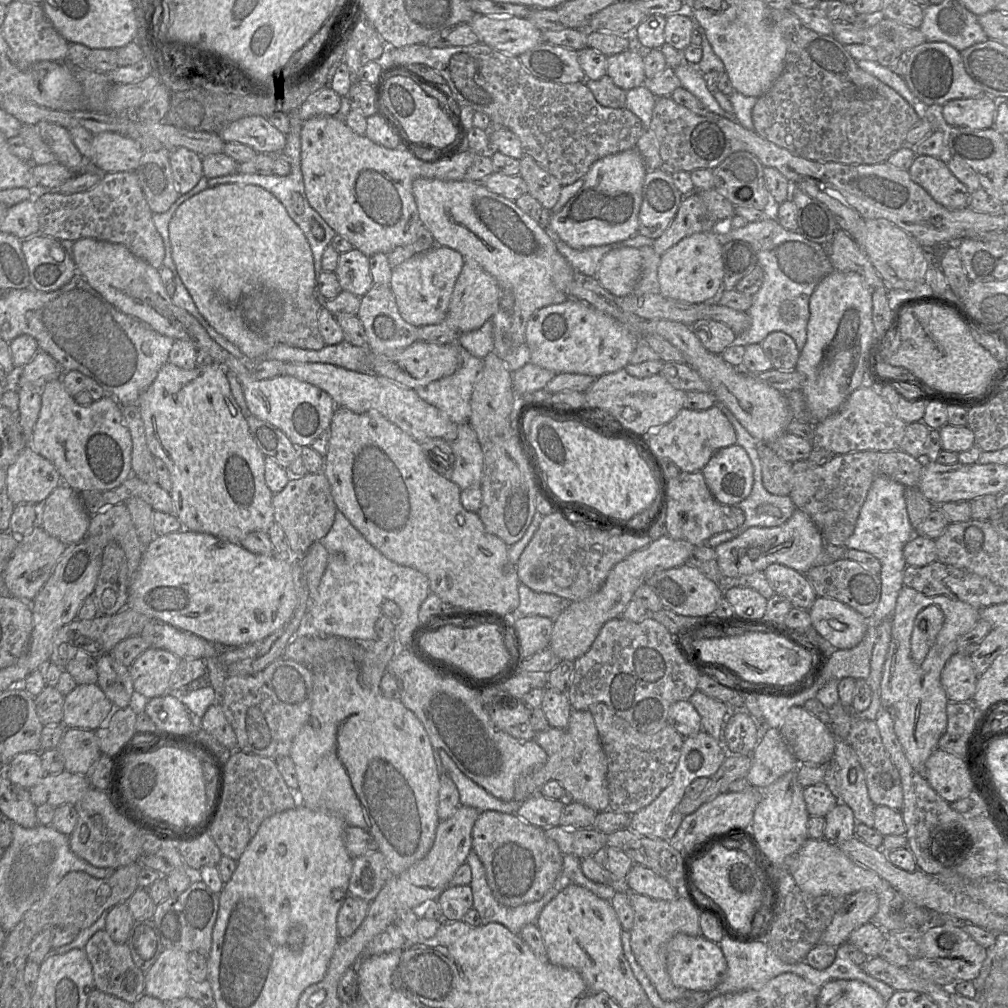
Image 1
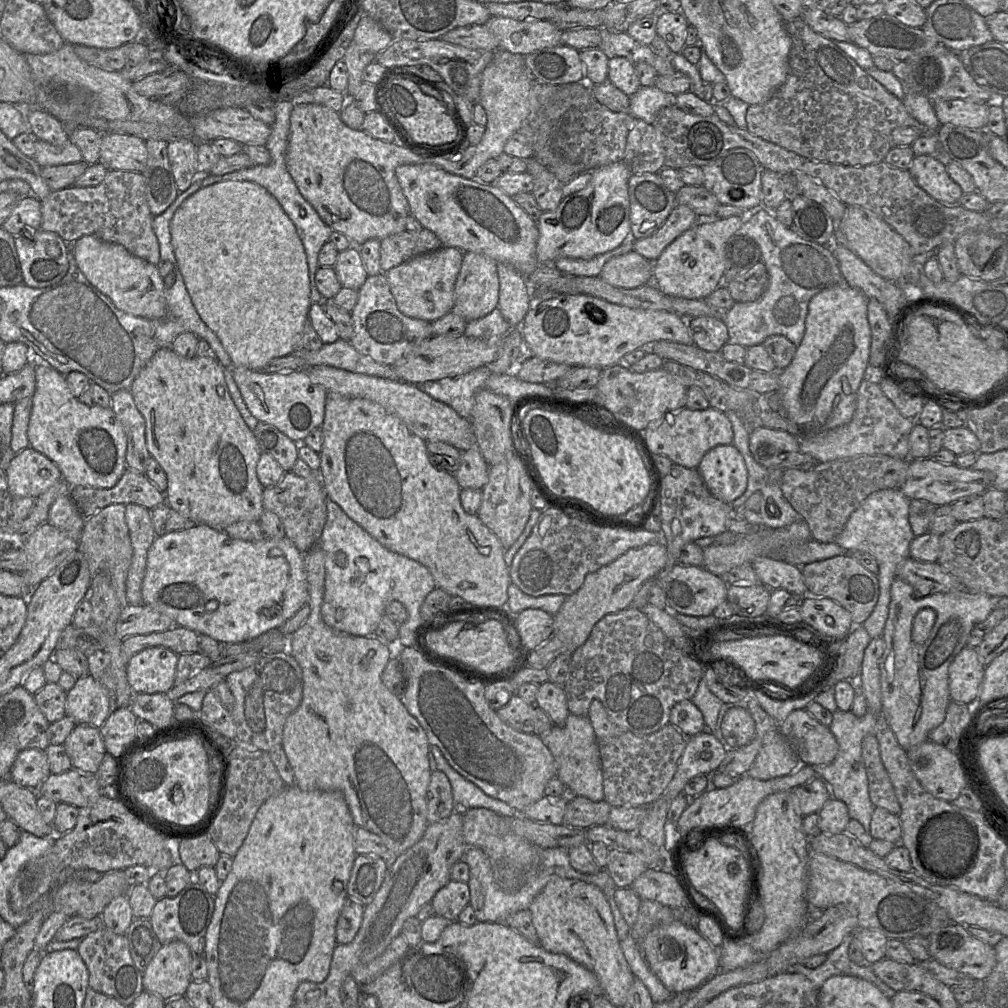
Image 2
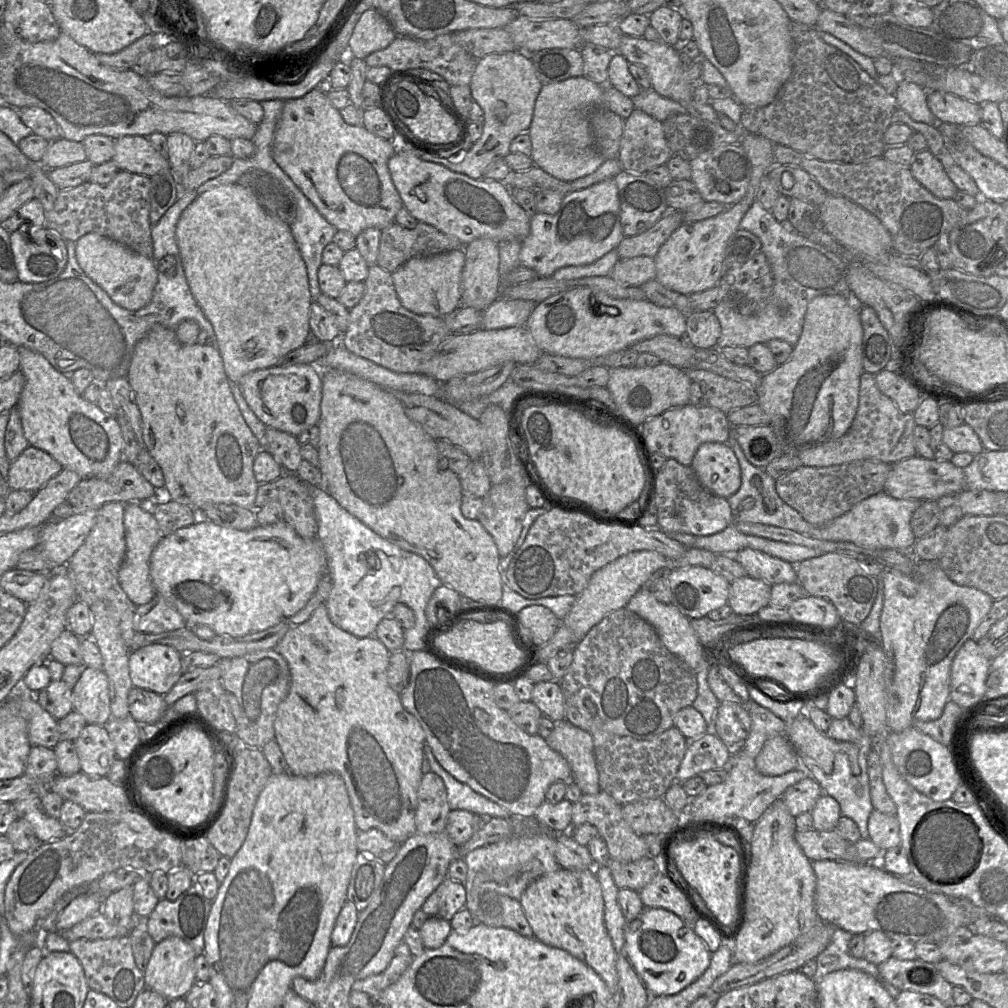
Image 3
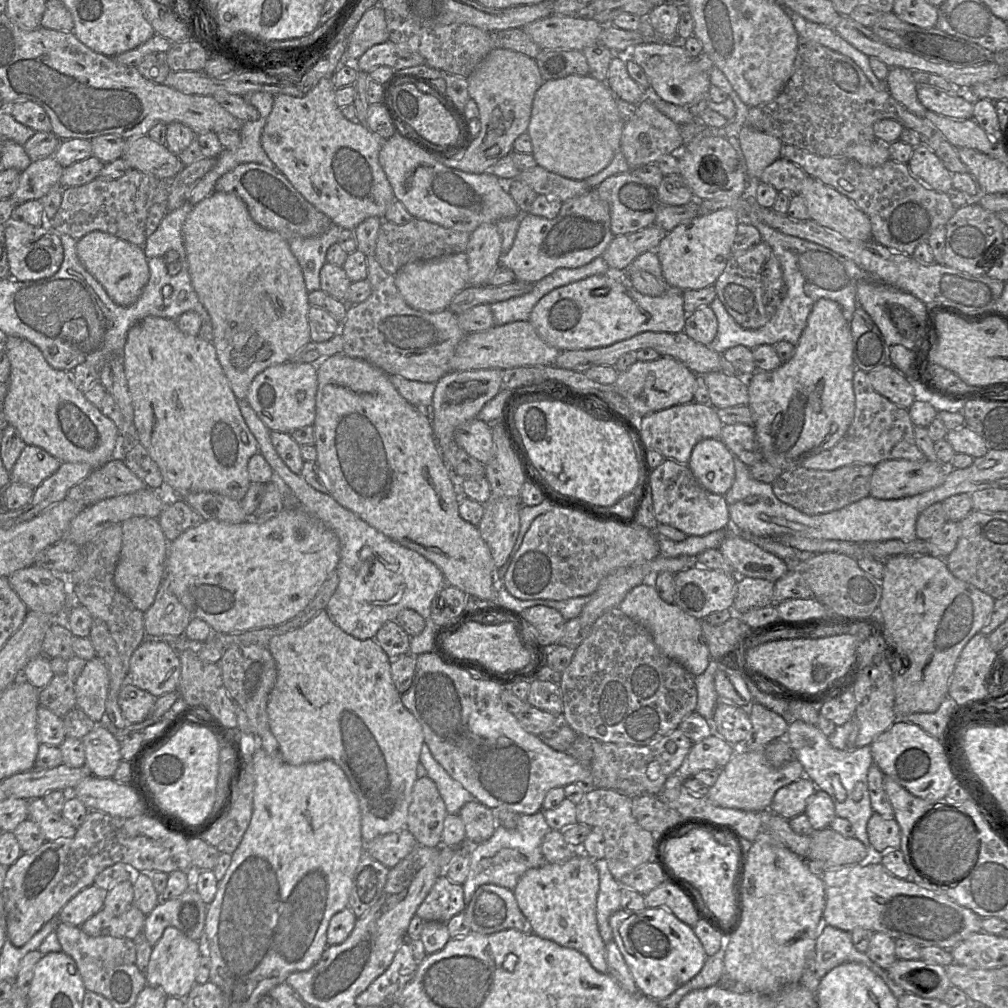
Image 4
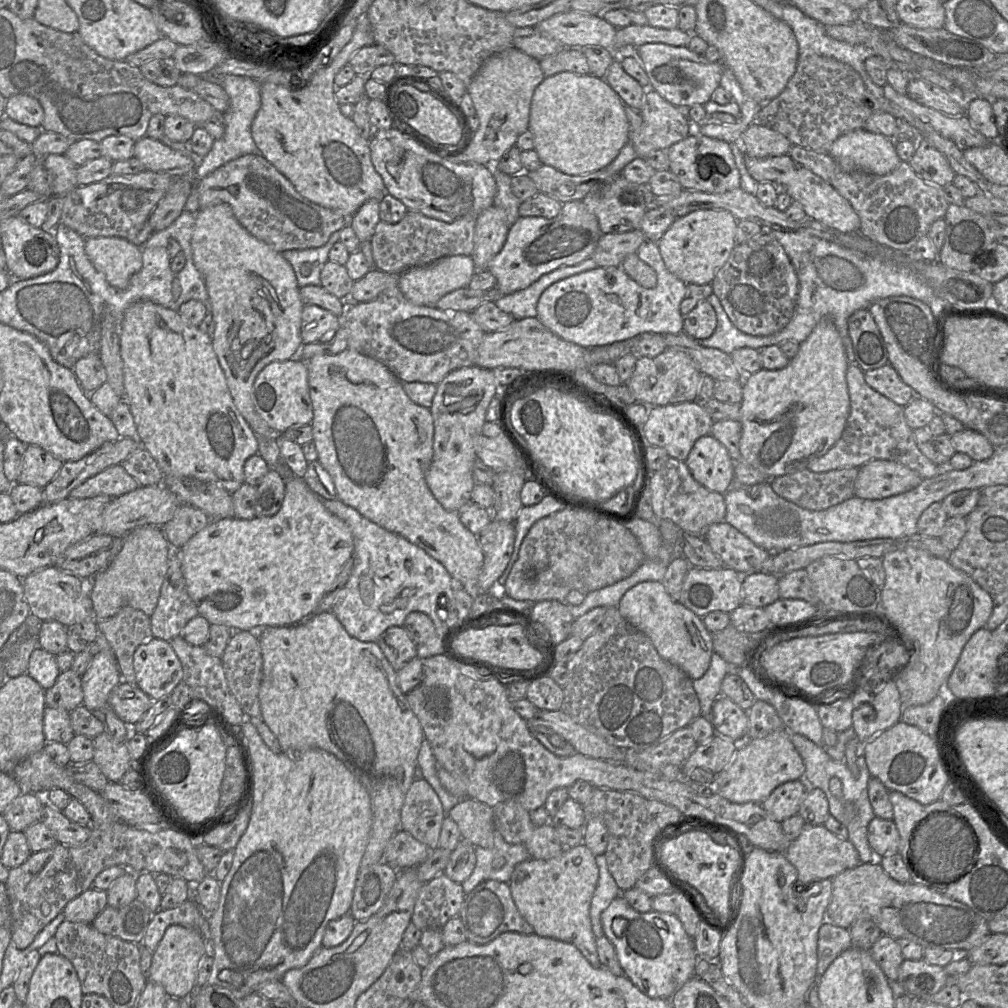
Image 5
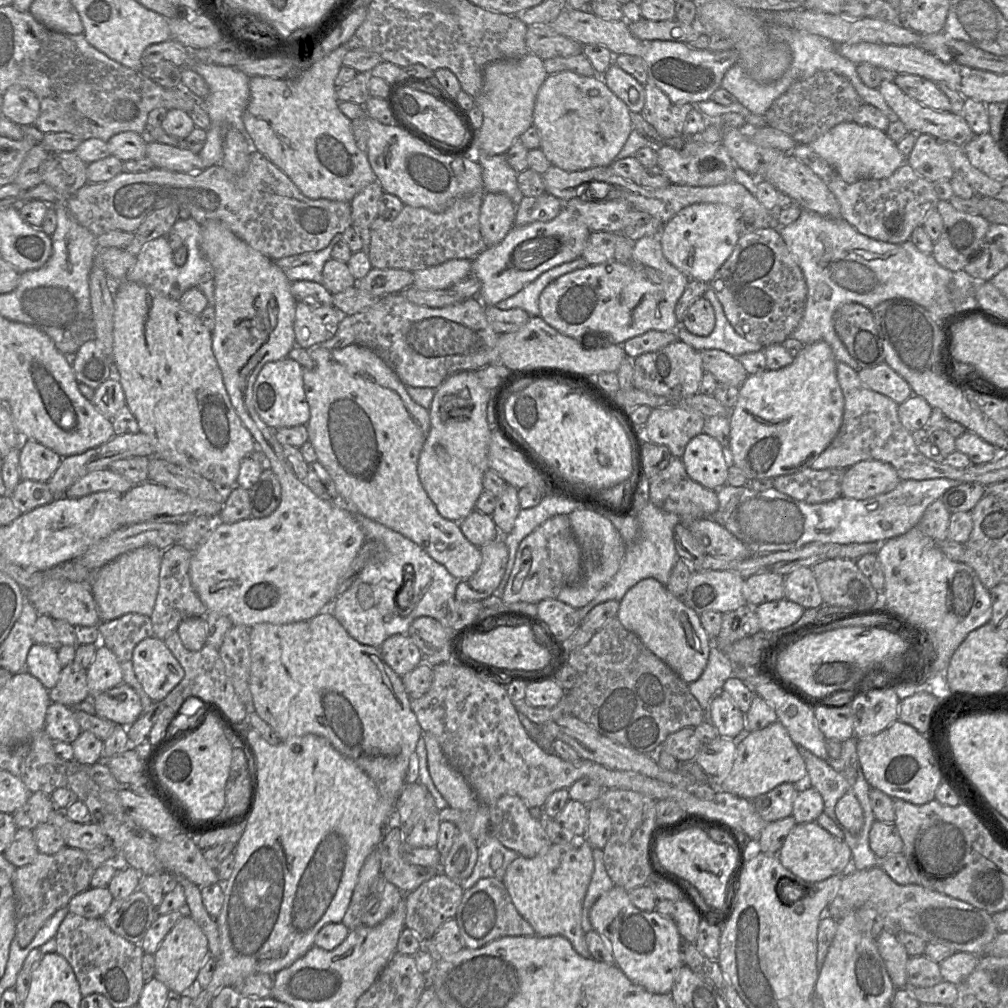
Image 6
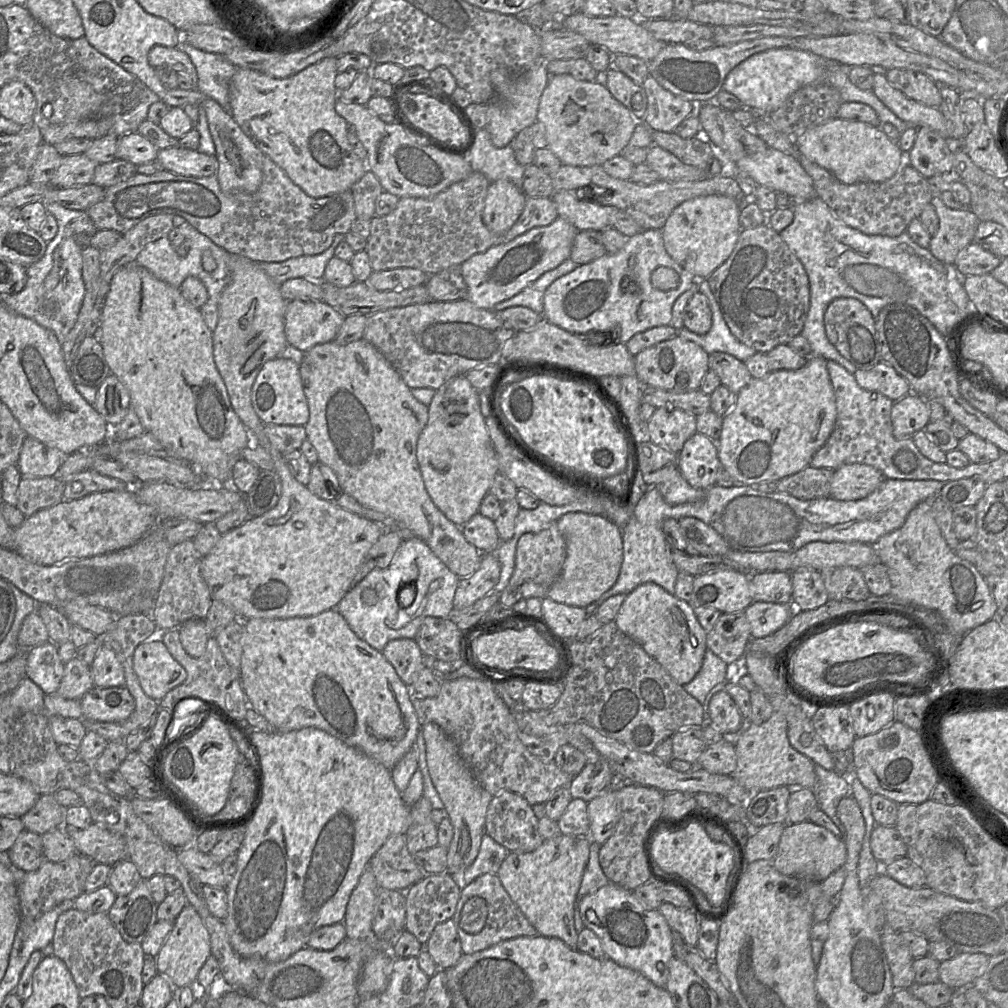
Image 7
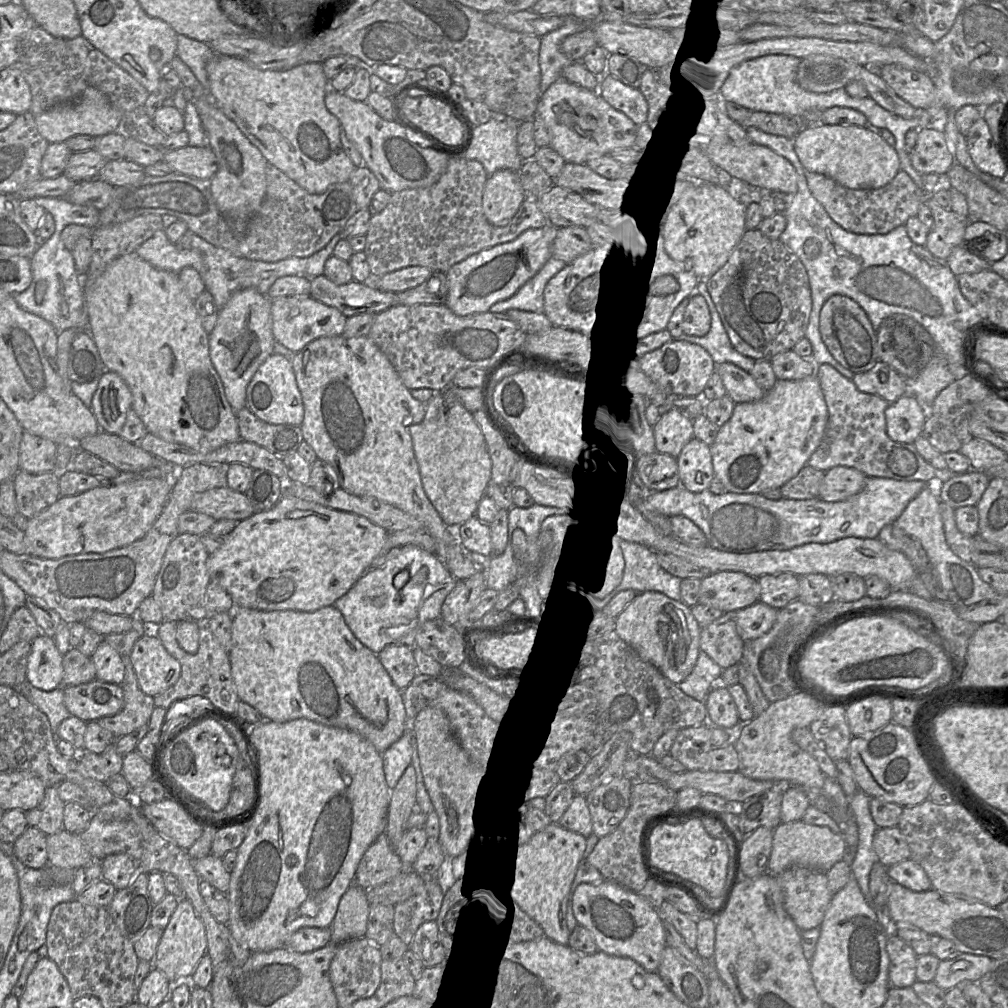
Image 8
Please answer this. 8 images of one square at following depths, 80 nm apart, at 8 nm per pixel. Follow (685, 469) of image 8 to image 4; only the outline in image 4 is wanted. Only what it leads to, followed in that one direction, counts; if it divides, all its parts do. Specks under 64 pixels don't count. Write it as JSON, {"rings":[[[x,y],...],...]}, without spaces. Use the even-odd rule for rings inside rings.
{"rings":[[[720,438],[698,442],[687,465],[698,483],[714,494],[724,496],[733,485],[734,455]]]}

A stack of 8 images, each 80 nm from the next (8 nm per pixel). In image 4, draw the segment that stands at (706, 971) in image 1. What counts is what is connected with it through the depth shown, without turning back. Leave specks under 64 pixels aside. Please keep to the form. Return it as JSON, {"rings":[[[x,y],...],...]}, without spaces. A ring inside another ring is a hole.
{"rings":[[[665,908],[643,911],[620,909],[611,915],[613,940],[620,949],[638,990],[660,1001],[694,978],[703,968],[707,955],[693,927],[679,920]]]}

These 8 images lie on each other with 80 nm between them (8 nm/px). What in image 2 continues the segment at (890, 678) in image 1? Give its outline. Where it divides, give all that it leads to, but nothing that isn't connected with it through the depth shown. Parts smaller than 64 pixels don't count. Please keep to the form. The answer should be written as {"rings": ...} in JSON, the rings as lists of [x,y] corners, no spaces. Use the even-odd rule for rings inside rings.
{"rings":[[[900,578],[893,581],[890,592],[889,614],[881,636],[885,642],[885,650],[879,660],[881,715],[887,720],[900,746],[908,751],[926,741],[930,731],[944,721],[946,709],[950,703],[949,666],[955,656],[967,645],[973,627],[983,622],[995,608],[995,599],[985,593],[970,593],[968,591],[951,591],[920,596],[911,585]],[[924,608],[933,609],[936,612],[936,620],[926,641],[917,645],[912,641],[912,625],[916,614]]]}

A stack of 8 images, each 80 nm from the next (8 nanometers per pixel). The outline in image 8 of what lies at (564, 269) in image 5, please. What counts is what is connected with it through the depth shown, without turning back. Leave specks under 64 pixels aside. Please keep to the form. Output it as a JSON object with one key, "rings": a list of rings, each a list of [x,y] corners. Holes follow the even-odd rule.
{"rings":[[[550,258],[540,271],[528,280],[512,297],[499,301],[491,306],[490,312],[506,313],[517,309],[528,312],[544,312],[544,290],[548,282],[567,264],[555,258]]]}

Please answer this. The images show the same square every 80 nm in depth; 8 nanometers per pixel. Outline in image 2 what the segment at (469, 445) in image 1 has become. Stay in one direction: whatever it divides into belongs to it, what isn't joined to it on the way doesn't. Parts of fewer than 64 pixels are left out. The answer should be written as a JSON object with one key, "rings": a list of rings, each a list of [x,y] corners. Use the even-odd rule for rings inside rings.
{"rings":[[[478,445],[462,452],[461,464],[455,473],[462,489],[482,490],[489,480],[489,465],[485,461]]]}

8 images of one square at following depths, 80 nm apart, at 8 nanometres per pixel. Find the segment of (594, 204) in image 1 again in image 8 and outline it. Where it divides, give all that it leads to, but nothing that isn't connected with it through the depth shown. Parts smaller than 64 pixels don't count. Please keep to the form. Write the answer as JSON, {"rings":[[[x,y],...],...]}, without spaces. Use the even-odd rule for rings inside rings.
{"rings":[[[548,225],[543,228],[532,228],[523,232],[511,242],[483,249],[470,255],[465,260],[453,265],[447,272],[448,295],[445,304],[458,316],[488,312],[492,305],[512,297],[546,262],[552,258],[552,244],[558,228]]]}

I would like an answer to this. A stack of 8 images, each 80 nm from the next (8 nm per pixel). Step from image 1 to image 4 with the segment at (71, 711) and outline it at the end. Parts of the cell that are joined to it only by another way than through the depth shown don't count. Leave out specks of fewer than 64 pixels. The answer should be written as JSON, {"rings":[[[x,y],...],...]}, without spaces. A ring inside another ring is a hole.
{"rings":[[[98,657],[86,662],[74,683],[76,707],[95,723],[101,721],[106,710],[109,685],[108,670]]]}

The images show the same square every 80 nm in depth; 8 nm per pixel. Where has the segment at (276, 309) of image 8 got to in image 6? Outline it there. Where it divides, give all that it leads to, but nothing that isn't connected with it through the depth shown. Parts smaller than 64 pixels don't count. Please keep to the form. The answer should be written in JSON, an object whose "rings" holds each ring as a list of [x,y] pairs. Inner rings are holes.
{"rings":[[[298,301],[295,309],[295,344],[310,350],[331,339],[342,315],[331,306],[311,305]]]}

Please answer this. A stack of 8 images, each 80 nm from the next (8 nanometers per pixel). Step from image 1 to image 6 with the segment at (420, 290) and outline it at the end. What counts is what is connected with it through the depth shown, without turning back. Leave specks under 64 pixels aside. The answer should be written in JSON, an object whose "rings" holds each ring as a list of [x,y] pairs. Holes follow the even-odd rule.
{"rings":[[[451,259],[442,264],[413,271],[412,286],[422,290],[450,289],[472,272],[472,260]]]}

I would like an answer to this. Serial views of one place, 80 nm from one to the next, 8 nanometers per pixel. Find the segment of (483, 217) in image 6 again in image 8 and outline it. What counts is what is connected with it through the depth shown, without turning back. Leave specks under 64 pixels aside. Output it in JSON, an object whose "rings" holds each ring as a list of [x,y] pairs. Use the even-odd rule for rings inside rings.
{"rings":[[[508,169],[496,171],[485,184],[482,199],[484,216],[494,226],[505,226],[526,198],[519,172]]]}

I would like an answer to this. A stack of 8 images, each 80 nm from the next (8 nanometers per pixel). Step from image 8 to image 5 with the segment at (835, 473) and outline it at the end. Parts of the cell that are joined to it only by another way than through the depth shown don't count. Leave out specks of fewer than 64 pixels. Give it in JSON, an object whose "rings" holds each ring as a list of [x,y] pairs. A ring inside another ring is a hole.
{"rings":[[[872,460],[858,469],[854,496],[879,500],[917,487],[922,478],[910,468],[891,460]]]}

